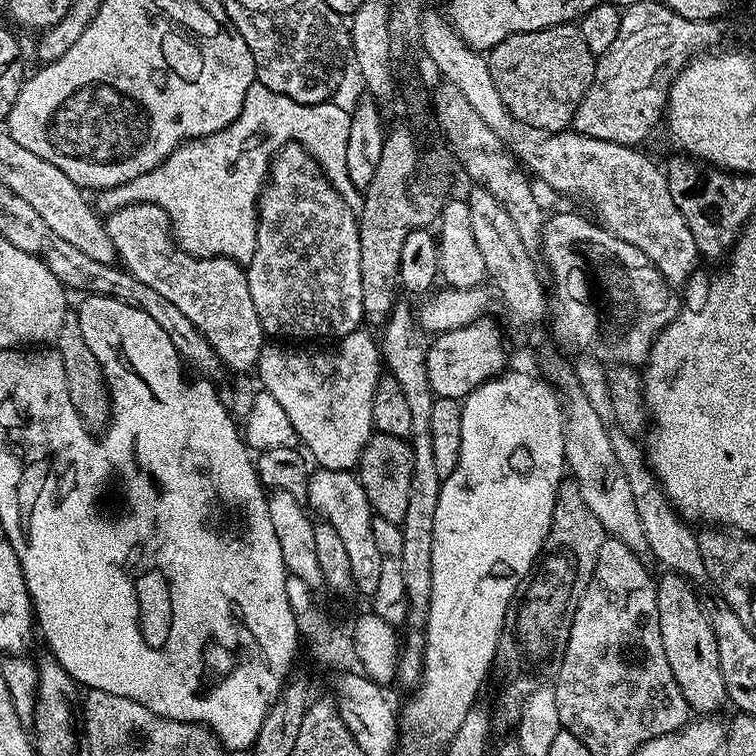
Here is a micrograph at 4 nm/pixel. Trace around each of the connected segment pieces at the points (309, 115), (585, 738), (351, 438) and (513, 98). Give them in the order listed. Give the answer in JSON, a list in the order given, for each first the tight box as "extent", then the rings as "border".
[{"extent":[95,82,358,266],"border":[[[258,82],[254,83],[244,98],[238,118],[226,125],[221,132],[187,141],[175,148],[158,166],[154,166],[154,170],[122,186],[103,189],[97,195],[100,197],[95,197],[95,207],[107,214],[116,212],[127,204],[156,204],[168,215],[172,238],[183,252],[192,256],[225,256],[246,266],[252,260],[256,245],[256,205],[260,189],[266,183],[266,173],[273,156],[285,144],[295,141],[304,145],[304,149],[312,153],[313,158],[320,163],[325,176],[340,191],[340,195],[349,202],[357,199],[358,190],[346,174],[346,137],[350,135],[352,117],[347,107],[344,109],[336,103],[299,104],[282,94],[274,94],[274,90]]]},{"extent":[554,538,690,750],"border":[[[606,538],[598,550],[598,560],[592,571],[590,582],[586,590],[580,593],[580,601],[576,603],[576,613],[572,615],[572,625],[568,631],[568,640],[564,644],[563,653],[555,669],[554,702],[558,702],[558,718],[560,727],[565,732],[574,734],[593,750],[599,748],[628,748],[634,750],[642,742],[650,738],[658,738],[662,734],[670,734],[683,728],[690,719],[690,709],[680,693],[680,688],[674,682],[674,676],[670,674],[670,664],[666,662],[666,656],[662,650],[662,634],[660,633],[660,619],[658,618],[658,606],[656,605],[656,589],[652,578],[648,578],[645,565],[622,542]]]},{"extent":[254,330,382,472],"border":[[[357,330],[343,337],[337,343],[340,345],[336,352],[295,352],[292,348],[283,348],[280,342],[265,343],[254,369],[255,375],[260,375],[259,387],[268,392],[270,398],[276,399],[282,410],[286,410],[299,443],[313,461],[317,460],[315,463],[321,468],[343,472],[355,469],[360,463],[366,442],[374,435],[372,407],[374,390],[382,375],[382,357],[377,337],[364,331]]]},{"extent":[486,23,594,132],"border":[[[575,23],[555,24],[533,32],[511,32],[505,40],[493,46],[486,57],[494,86],[497,87],[508,112],[518,122],[546,132],[563,132],[571,125],[572,115],[592,80],[594,67],[592,52],[582,42],[579,27]]]}]

